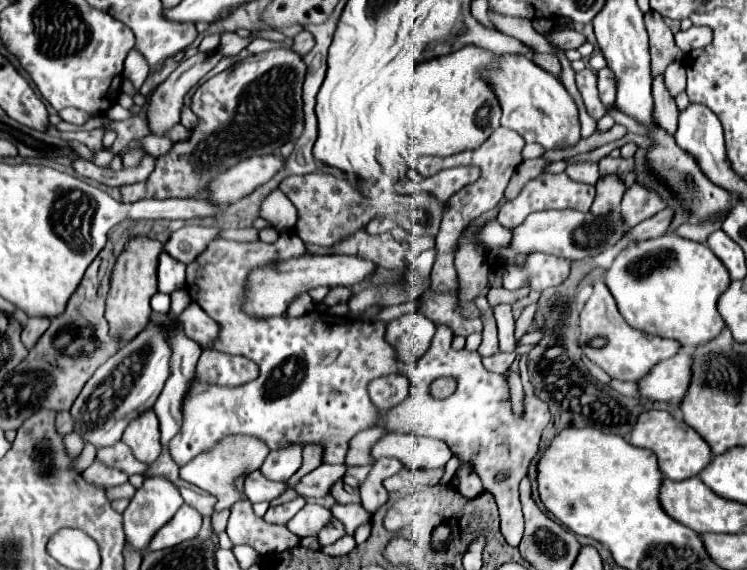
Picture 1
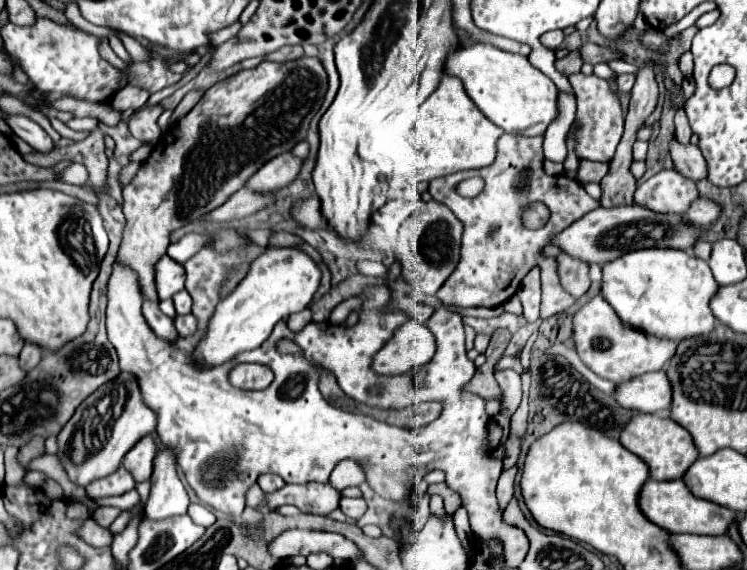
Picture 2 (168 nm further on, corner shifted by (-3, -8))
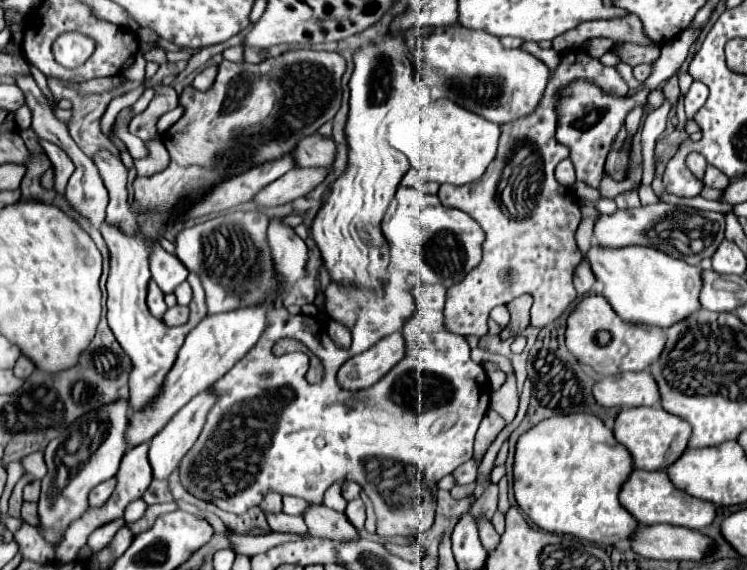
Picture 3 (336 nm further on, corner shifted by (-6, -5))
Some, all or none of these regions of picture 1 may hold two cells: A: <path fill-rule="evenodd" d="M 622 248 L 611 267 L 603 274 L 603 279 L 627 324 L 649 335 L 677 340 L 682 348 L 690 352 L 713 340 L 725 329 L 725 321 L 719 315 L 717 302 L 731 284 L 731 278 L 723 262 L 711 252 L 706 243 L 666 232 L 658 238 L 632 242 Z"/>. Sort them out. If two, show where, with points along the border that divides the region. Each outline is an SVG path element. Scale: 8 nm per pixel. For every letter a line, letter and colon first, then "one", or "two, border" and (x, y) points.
A: one

